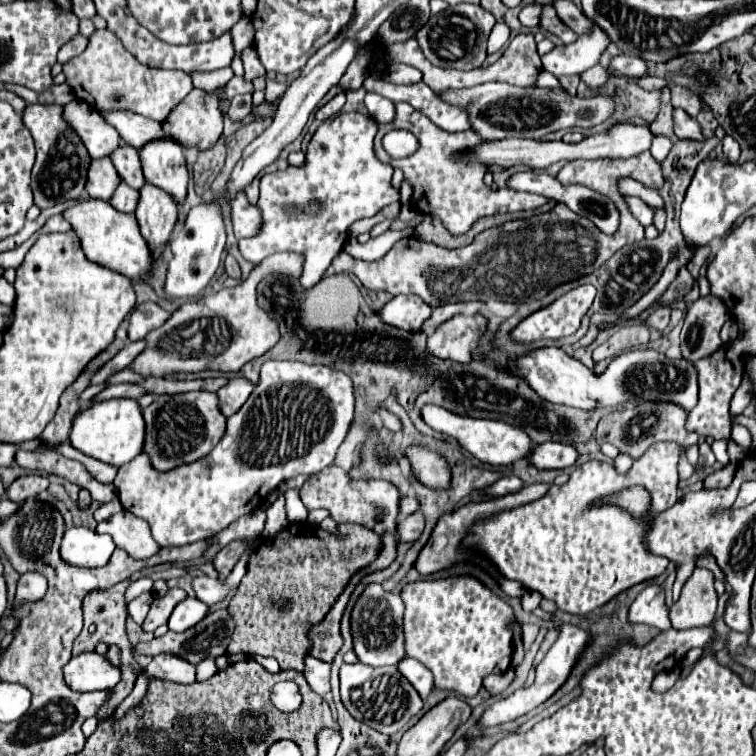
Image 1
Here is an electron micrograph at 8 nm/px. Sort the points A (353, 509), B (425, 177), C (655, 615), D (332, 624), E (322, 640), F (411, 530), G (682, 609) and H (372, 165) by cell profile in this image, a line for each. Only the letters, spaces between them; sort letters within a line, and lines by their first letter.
A
B
C
D E
F
G
H

